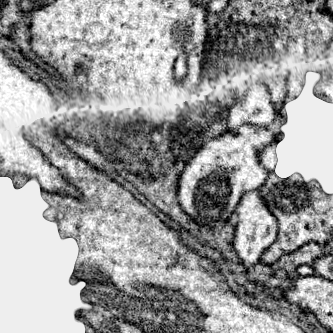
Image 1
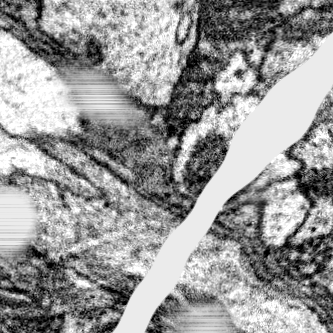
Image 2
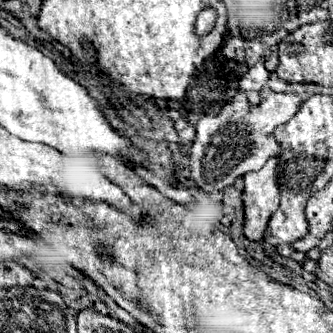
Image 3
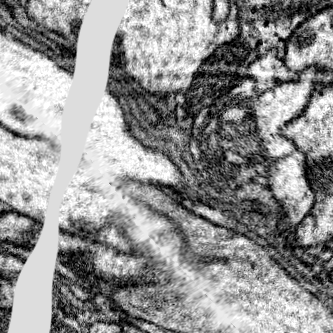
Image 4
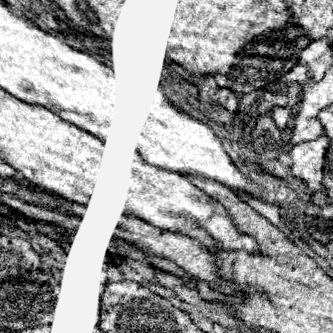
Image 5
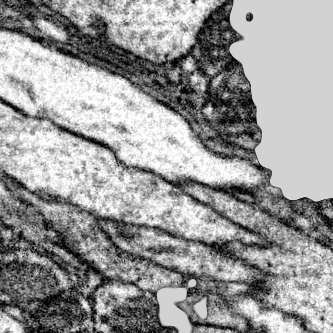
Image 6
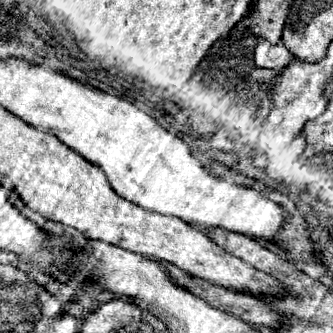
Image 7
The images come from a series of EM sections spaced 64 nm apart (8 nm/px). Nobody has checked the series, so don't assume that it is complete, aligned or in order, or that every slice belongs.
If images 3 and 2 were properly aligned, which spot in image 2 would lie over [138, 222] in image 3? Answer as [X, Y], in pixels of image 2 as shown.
[126, 220]

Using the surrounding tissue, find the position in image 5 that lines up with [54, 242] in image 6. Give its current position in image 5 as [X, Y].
[39, 227]

